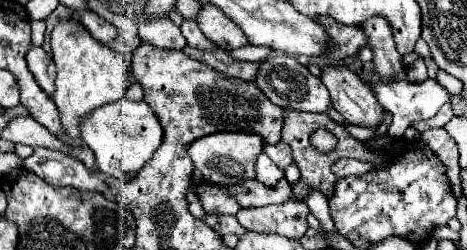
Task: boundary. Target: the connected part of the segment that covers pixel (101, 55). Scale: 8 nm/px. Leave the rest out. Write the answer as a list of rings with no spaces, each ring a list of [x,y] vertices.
[[[59,20],[51,34],[51,48],[53,48],[53,62],[57,66],[57,78],[55,78],[55,92],[51,100],[55,102],[63,134],[57,136],[63,144],[71,148],[81,148],[81,122],[91,114],[95,108],[101,108],[105,104],[111,104],[123,94],[130,85],[129,69],[119,52],[107,48],[105,44],[97,42],[79,22],[75,20]]]

